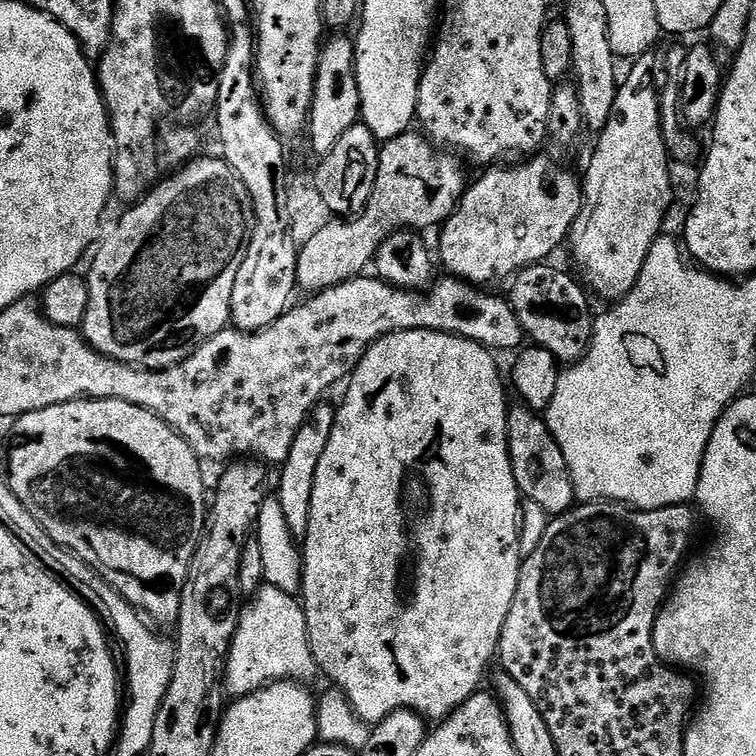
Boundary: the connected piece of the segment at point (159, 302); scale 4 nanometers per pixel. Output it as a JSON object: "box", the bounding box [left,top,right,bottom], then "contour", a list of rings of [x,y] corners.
{"box":[82,158,254,372],"contour":[[[222,158],[216,160],[193,159],[184,167],[173,180],[168,180],[165,184],[153,187],[116,224],[116,229],[105,235],[99,241],[94,255],[91,257],[92,265],[86,271],[88,289],[90,290],[90,306],[86,306],[86,318],[82,325],[82,335],[87,340],[90,347],[96,352],[101,352],[103,356],[109,356],[111,360],[118,360],[122,364],[131,364],[137,368],[145,369],[149,372],[161,372],[164,368],[173,368],[180,364],[186,357],[200,345],[206,343],[214,334],[223,332],[229,327],[232,319],[230,310],[230,294],[234,294],[234,278],[238,278],[238,270],[242,266],[242,258],[246,258],[246,250],[252,241],[252,225],[254,217],[252,215],[252,199],[246,190],[244,183],[234,174],[234,170]]]}

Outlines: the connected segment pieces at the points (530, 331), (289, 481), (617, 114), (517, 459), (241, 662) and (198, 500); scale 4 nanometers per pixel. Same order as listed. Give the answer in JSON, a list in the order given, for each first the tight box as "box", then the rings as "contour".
[{"box":[506,262,594,366],"contour":[[[541,262],[517,272],[510,281],[506,299],[514,314],[518,314],[527,339],[537,348],[550,350],[561,365],[571,366],[581,360],[592,345],[594,311],[588,305],[585,285],[575,275],[567,276],[562,269],[550,265]]]},{"box":[274,402,336,541],"contour":[[[321,402],[312,409],[311,414],[302,422],[298,434],[294,434],[294,443],[290,446],[290,454],[286,454],[284,463],[279,465],[282,480],[274,493],[274,499],[282,506],[282,515],[286,518],[286,526],[296,541],[303,541],[310,526],[310,498],[314,495],[314,473],[318,471],[318,462],[322,459],[326,446],[330,443],[330,430],[334,430],[336,408]]]},{"box":[570,54,672,302],"contour":[[[652,54],[639,57],[628,77],[619,81],[616,108],[610,110],[606,126],[598,133],[597,140],[600,141],[588,160],[588,169],[582,172],[584,205],[570,233],[572,260],[576,263],[579,279],[607,302],[623,300],[630,294],[634,282],[638,282],[638,274],[642,266],[646,266],[646,254],[650,254],[650,246],[654,246],[657,236],[661,235],[664,215],[672,204],[672,172],[668,169],[670,153],[664,141],[664,120],[660,116],[661,89],[656,88],[656,76],[652,73],[656,64],[658,68],[658,60],[654,57]]]},{"box":[508,406,577,517],"contour":[[[527,406],[513,407],[508,414],[508,449],[510,450],[510,466],[514,470],[514,482],[518,482],[518,490],[525,501],[533,500],[549,517],[561,516],[569,512],[577,503],[574,476],[566,466],[566,458],[562,458],[562,450],[558,442],[550,434],[545,417],[533,412]]]},{"box":[224,583,318,698],"contour":[[[265,583],[240,609],[240,625],[236,627],[224,670],[225,689],[239,698],[277,680],[309,682],[315,676],[318,669],[310,650],[303,603],[293,593]]]},{"box":[6,398,206,625],"contour":[[[81,398],[62,402],[58,406],[46,406],[46,410],[34,410],[25,416],[17,416],[13,424],[16,425],[12,428],[12,449],[8,452],[6,475],[10,490],[18,498],[18,502],[22,502],[24,509],[40,523],[40,529],[55,544],[73,552],[82,562],[90,565],[93,572],[104,577],[115,588],[116,593],[143,613],[149,621],[157,620],[160,624],[175,625],[180,616],[180,595],[188,577],[190,562],[194,558],[194,550],[198,550],[206,527],[206,496],[204,500],[204,476],[200,473],[200,457],[194,454],[194,450],[190,450],[185,440],[162,418],[142,406],[134,406],[121,400]]]}]

